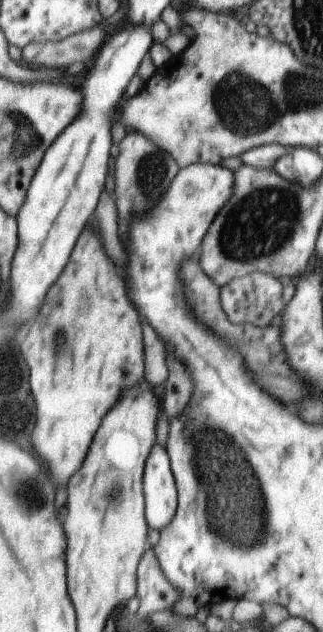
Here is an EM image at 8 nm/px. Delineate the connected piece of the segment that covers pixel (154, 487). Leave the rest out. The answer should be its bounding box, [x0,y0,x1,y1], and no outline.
[145,445,178,531]

